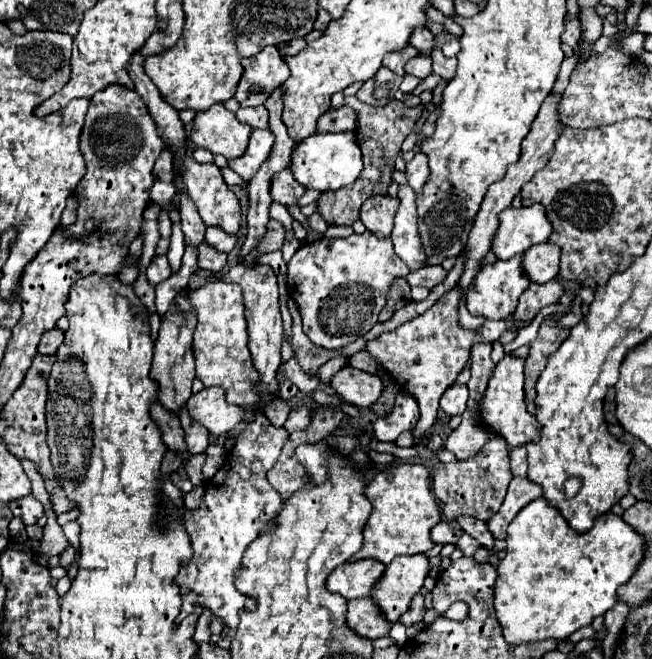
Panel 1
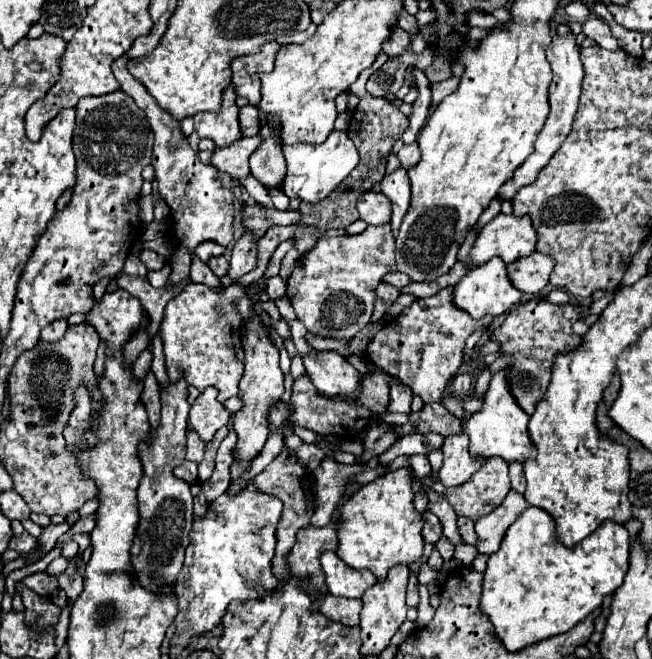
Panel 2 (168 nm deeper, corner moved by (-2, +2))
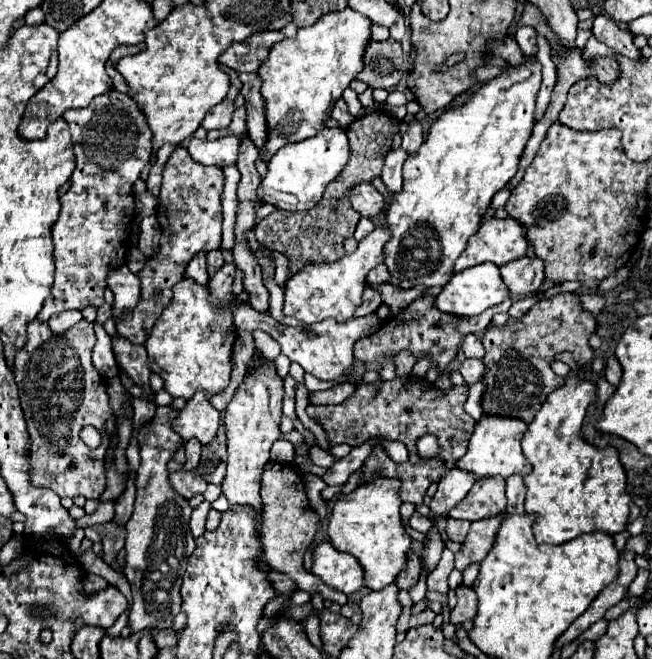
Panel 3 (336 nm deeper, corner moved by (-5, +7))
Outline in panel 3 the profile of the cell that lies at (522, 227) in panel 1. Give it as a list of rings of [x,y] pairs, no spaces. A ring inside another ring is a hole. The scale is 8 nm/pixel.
[[[487,218],[481,224],[477,236],[469,240],[469,248],[457,258],[455,272],[461,272],[465,268],[483,262],[493,262],[497,266],[503,266],[511,260],[523,258],[525,254],[527,254],[527,240],[523,234],[523,226],[517,220]]]

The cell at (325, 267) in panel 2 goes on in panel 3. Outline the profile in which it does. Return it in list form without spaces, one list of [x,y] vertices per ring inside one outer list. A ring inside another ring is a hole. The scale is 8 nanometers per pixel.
[[[375,228],[369,236],[359,242],[359,248],[343,256],[333,264],[311,264],[303,268],[285,284],[285,316],[293,316],[303,324],[315,324],[325,318],[349,320],[355,308],[361,304],[361,292],[365,290],[365,276],[371,268],[383,262],[383,246],[389,240],[387,228]]]

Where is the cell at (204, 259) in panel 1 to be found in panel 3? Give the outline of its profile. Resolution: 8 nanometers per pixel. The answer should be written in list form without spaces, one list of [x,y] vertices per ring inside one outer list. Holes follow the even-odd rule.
[[[213,250],[207,254],[207,272],[209,272],[209,278],[213,276],[213,272],[217,272],[221,266],[223,266],[223,254],[221,250]]]

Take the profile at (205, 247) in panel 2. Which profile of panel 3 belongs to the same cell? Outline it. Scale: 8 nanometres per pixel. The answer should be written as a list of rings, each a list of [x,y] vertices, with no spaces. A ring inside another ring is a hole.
[[[203,252],[201,256],[195,256],[195,258],[189,262],[189,266],[187,266],[187,270],[185,270],[185,278],[191,278],[191,280],[195,280],[195,282],[201,284],[201,286],[207,284],[209,276],[207,276],[207,266],[205,266],[205,252]]]

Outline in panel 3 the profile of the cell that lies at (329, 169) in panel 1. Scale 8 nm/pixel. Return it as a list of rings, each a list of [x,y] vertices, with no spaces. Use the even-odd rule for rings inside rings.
[[[323,128],[313,138],[297,144],[287,144],[267,162],[269,172],[257,188],[257,198],[265,204],[273,204],[277,210],[305,212],[311,210],[323,196],[325,186],[341,172],[349,160],[347,134],[341,128]]]

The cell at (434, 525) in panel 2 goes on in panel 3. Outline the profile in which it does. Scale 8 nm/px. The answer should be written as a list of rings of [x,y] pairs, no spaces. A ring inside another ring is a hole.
[[[413,512],[413,516],[411,516],[409,524],[411,524],[411,528],[413,528],[413,530],[417,530],[417,532],[421,532],[421,534],[429,532],[429,528],[431,528],[431,520],[429,520],[427,516],[421,516],[419,512]]]

